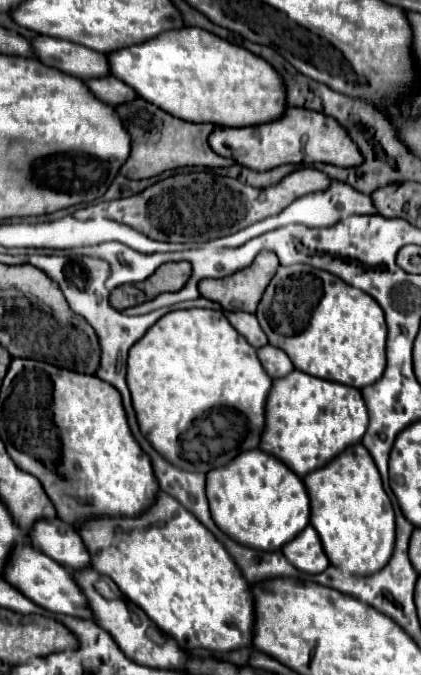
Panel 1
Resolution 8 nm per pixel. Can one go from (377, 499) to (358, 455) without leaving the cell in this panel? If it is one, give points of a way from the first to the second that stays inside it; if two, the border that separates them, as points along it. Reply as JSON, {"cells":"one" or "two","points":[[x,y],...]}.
{"cells":"one","points":[[379,498],[372,474]]}

